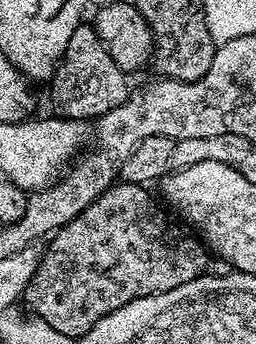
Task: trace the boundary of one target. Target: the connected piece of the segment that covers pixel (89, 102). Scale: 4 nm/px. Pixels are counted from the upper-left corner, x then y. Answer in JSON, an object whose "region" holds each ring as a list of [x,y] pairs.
{"region":[[[81,23],[69,38],[69,47],[65,47],[63,58],[55,67],[55,76],[50,78],[51,97],[55,100],[58,116],[74,121],[94,122],[103,117],[113,107],[121,107],[129,92],[128,74],[117,67],[113,55],[101,43],[94,24]]]}

